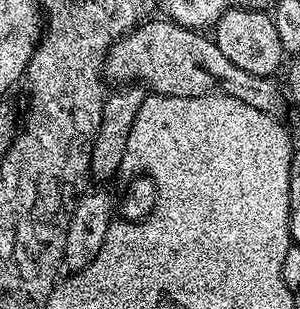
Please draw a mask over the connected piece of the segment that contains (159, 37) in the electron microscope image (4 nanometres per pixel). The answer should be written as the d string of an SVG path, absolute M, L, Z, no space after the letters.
M168 18L161 20L146 19L132 28L126 36L121 36L109 48L105 55L104 77L109 82L140 82L150 93L159 96L174 96L175 98L191 98L192 96L207 96L220 94L234 96L239 102L247 102L247 106L255 106L255 110L263 110L268 116L277 116L277 107L283 100L283 88L276 84L273 76L250 74L235 62L230 62L223 55L223 50L204 31L196 28L184 28L182 24Z

